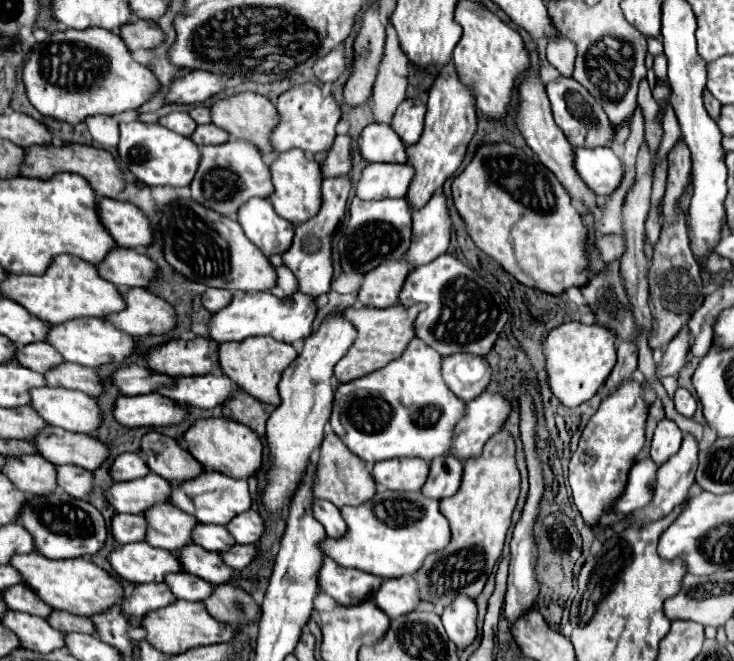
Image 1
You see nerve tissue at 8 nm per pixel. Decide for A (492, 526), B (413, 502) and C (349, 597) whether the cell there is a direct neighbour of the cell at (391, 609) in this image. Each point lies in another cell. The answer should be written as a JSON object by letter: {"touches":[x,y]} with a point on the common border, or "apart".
{"A":{"touches":[418,590]},"B":{"touches":[400,576]},"C":{"touches":[376,589]}}

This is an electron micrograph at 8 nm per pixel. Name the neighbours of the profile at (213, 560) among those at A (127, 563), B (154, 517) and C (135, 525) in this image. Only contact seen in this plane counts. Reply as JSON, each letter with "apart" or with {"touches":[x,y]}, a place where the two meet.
{"A":{"touches":[179,561]},"B":{"touches":[183,547]},"C":"apart"}

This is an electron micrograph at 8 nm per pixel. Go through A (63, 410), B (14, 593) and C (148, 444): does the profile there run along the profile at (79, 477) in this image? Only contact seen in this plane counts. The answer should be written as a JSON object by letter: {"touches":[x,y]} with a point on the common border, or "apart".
{"A":"apart","B":"apart","C":"apart"}

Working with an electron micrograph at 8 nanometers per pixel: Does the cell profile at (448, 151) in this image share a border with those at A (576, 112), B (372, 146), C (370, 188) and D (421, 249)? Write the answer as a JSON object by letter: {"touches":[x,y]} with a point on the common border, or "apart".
{"A":"apart","B":{"touches":[407,153]},"C":{"touches":[412,178]},"D":{"touches":[428,200]}}

